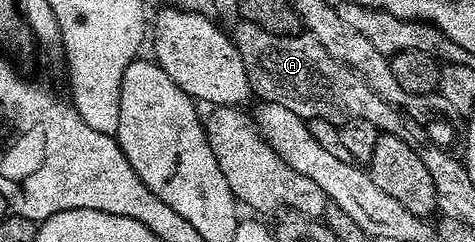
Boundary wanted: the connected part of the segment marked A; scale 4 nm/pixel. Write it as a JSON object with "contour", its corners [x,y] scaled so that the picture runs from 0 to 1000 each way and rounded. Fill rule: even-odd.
{"contour":[[[507,83],[501,95],[501,107],[486,124],[486,153],[499,186],[499,211],[507,219],[526,360],[543,409],[596,430],[596,446],[613,446],[613,463],[644,496],[669,488],[703,512],[718,512],[728,496],[758,496],[781,512],[798,545],[840,558],[855,550],[853,504],[836,475],[842,471],[838,442],[806,413],[752,293],[705,248],[688,215],[688,198],[680,198],[680,182],[672,182],[672,165],[657,157],[648,132],[621,149],[579,149],[526,91]]]}

